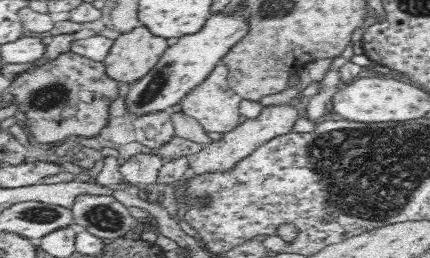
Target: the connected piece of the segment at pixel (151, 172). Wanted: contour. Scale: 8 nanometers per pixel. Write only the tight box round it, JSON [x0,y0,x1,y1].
[119,153,163,187]

